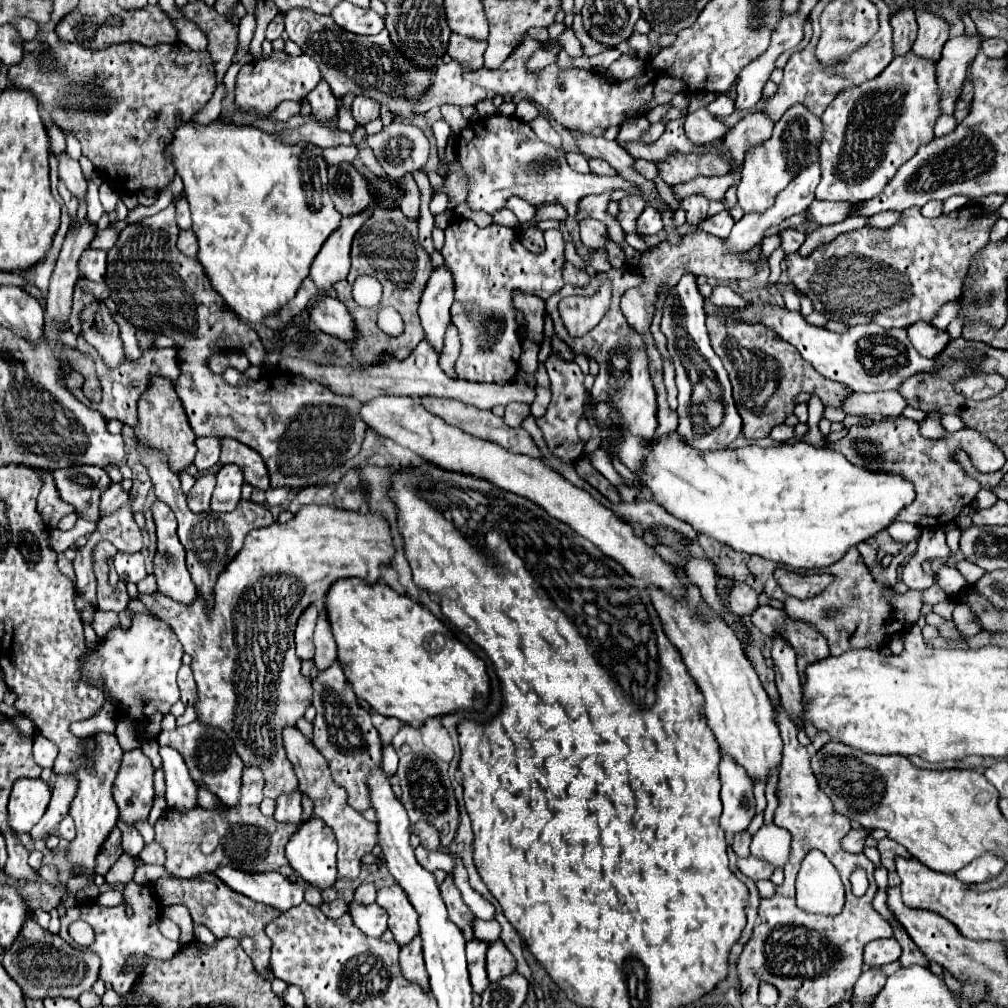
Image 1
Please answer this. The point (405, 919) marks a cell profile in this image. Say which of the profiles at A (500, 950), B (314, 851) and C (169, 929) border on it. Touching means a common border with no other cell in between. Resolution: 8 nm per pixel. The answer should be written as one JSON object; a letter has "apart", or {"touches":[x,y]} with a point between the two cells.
{"A":"apart","B":"apart","C":"apart"}

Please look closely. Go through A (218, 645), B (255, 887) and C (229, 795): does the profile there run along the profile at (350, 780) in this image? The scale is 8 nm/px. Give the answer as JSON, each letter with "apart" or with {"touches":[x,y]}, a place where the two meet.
{"A":{"touches":[313,691]},"B":"apart","C":"apart"}

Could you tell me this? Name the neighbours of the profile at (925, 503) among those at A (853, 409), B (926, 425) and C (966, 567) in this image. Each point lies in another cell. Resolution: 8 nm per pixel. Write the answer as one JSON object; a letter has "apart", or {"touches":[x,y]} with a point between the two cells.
{"A":{"touches":[893,415]},"B":{"touches":[928,437]},"C":"apart"}

